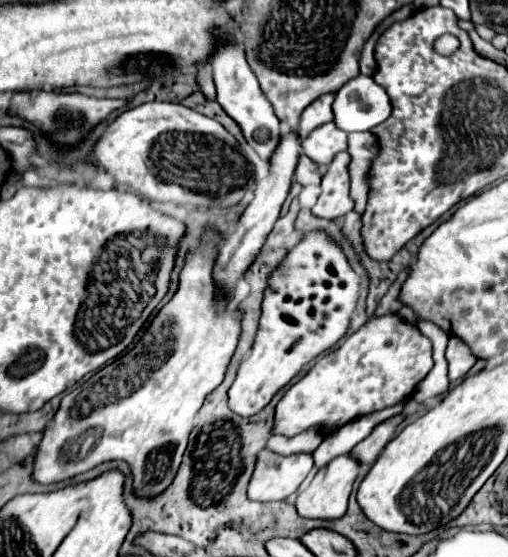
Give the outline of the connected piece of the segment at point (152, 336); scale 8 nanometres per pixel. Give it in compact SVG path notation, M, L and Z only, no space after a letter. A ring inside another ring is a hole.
M204 231L200 247L186 259L186 265L180 275L180 289L170 299L170 303L166 303L158 311L142 339L134 345L134 349L64 395L58 411L52 417L52 423L44 429L44 437L34 455L32 479L36 483L60 483L80 473L86 473L100 463L126 461L134 475L136 497L154 499L172 485L188 445L194 415L202 407L204 397L222 383L226 367L230 363L230 357L234 355L240 337L242 313L230 311L224 299L214 299L212 267L218 241L220 235L216 231Z

